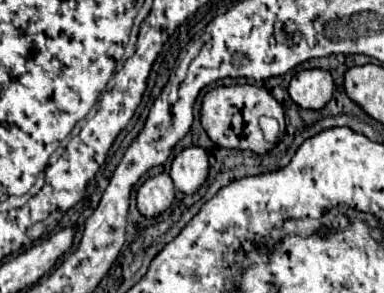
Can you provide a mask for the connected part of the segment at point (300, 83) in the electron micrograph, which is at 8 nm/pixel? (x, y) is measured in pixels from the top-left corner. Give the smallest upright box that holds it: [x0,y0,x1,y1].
[289,69,333,109]

